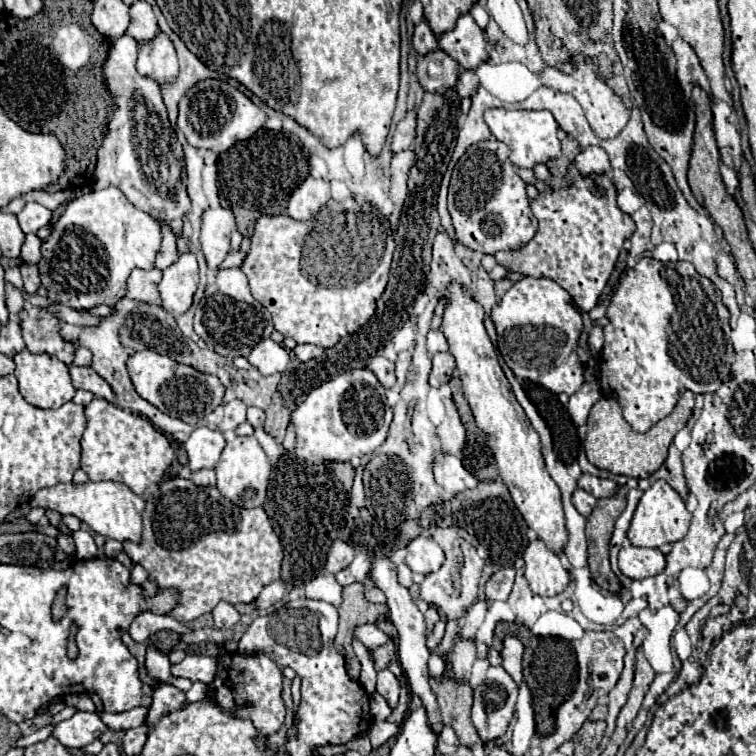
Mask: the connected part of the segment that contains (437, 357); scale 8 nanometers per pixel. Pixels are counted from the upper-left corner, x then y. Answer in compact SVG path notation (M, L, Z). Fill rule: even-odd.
M438 352L432 356L432 370L430 370L430 386L434 388L440 388L444 384L448 384L448 380L452 378L452 372L454 372L456 364L454 364L454 358L448 354L448 352Z

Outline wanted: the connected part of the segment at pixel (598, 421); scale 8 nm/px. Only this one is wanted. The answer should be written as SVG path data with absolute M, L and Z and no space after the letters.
M686 390L680 396L680 400L670 416L662 418L648 432L640 434L640 432L634 432L630 428L630 424L626 424L624 416L622 416L622 408L618 406L616 400L602 398L592 406L590 416L588 416L588 434L583 441L586 456L594 466L610 470L614 474L624 474L630 478L648 478L666 460L668 446L670 446L672 438L676 436L676 432L686 426L688 418L692 416L692 408L694 408L694 394L690 390Z

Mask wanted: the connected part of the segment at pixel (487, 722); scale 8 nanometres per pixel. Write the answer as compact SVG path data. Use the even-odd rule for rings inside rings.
M490 666L484 682L474 690L472 724L480 738L490 742L506 734L514 716L518 684L502 666Z

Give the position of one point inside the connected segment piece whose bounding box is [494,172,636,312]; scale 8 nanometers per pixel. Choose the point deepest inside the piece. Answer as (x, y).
(581, 230)

